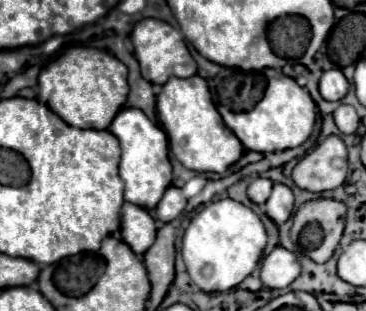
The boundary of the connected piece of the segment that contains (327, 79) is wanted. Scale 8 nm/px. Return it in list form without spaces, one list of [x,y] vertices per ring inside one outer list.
[[[331,68],[321,76],[319,92],[325,100],[341,100],[341,98],[345,98],[347,90],[349,90],[349,82],[343,76],[341,68]]]

